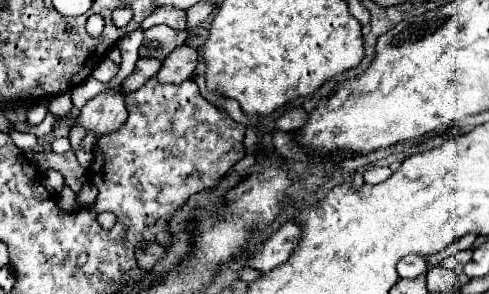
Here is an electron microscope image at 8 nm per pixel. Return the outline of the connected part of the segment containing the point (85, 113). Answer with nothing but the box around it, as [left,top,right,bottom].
[72,90,126,136]

